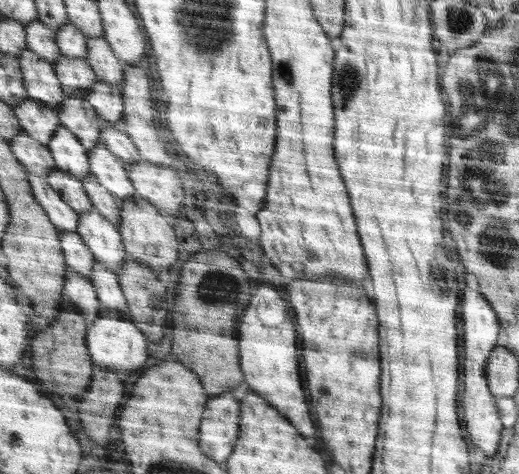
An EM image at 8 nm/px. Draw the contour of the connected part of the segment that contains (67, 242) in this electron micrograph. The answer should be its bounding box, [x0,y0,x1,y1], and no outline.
[62,231,97,280]

